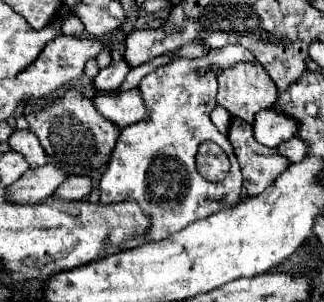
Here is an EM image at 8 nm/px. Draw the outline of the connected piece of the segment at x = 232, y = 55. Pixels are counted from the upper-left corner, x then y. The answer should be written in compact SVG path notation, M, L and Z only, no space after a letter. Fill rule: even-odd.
M227 45L209 51L205 57L199 59L175 59L141 79L139 89L149 109L149 115L143 121L121 129L119 141L111 153L111 161L99 183L99 203L111 205L119 201L135 201L151 219L151 227L147 229L147 235L135 235L135 239L127 239L119 245L113 245L107 239L103 243L101 257L117 255L121 251L165 239L167 235L181 231L189 223L221 211L219 199L223 199L227 207L235 207L239 203L239 191L243 183L237 157L227 135L221 135L211 121L211 111L217 105L217 73L221 69L233 67L235 63L257 63L257 59L243 45ZM199 67L207 67L209 71L199 77L195 73ZM201 141L215 141L229 155L231 171L223 181L211 183L197 173L195 155Z

